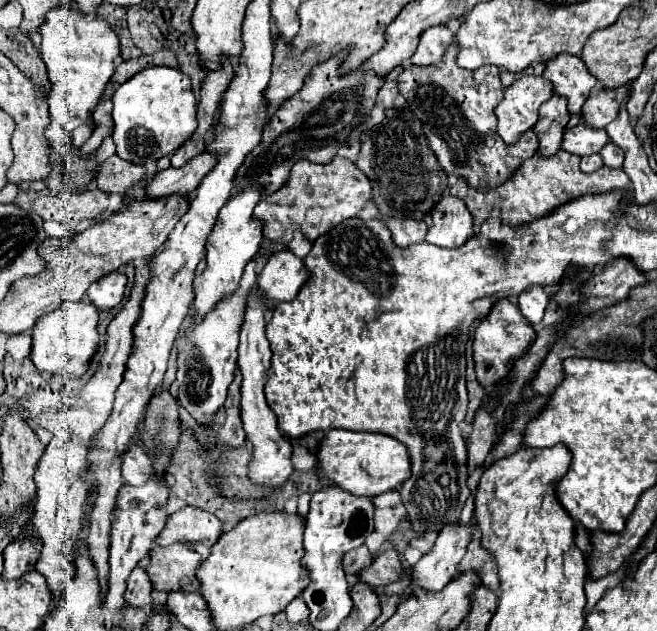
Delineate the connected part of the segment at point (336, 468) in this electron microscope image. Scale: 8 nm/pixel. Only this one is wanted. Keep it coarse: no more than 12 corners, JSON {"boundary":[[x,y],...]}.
{"boundary":[[328,430],[322,474],[356,496],[378,496],[412,474],[388,434]]}

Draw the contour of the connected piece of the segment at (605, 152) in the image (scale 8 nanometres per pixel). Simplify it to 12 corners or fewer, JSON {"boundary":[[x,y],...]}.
{"boundary":[[612,142],[602,148],[606,166],[622,168],[624,154]]}

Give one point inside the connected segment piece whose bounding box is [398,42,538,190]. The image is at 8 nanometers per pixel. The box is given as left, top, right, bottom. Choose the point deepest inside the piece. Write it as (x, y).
(455, 103)

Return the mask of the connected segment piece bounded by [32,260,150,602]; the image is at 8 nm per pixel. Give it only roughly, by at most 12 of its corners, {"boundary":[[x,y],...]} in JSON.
{"boundary":[[136,268],[102,362],[34,474],[36,572],[54,602],[74,576],[92,440],[108,422],[150,280]]}

